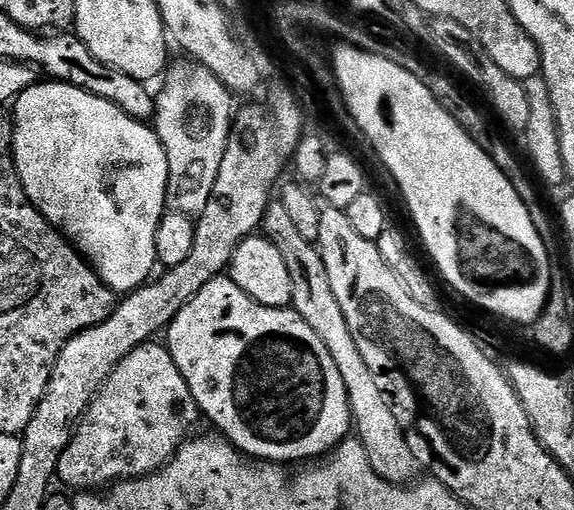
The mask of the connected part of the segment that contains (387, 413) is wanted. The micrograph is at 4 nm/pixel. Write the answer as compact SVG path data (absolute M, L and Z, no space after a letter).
M273 201L265 209L261 235L274 245L277 253L281 253L285 269L289 269L291 307L303 318L305 325L309 325L309 329L313 329L317 337L325 341L325 349L329 349L329 357L333 357L341 373L341 381L345 381L353 427L358 442L365 445L368 467L373 468L375 474L386 482L410 484L416 478L415 471L420 470L419 462L415 459L413 449L409 449L407 432L401 429L397 417L393 417L393 409L387 404L381 389L377 389L377 381L373 373L369 373L369 365L365 365L365 357L361 357L361 349L357 349L353 333L349 333L345 313L341 313L341 305L329 286L329 273L325 273L325 261L321 261L318 246L312 240L301 237L282 201Z

